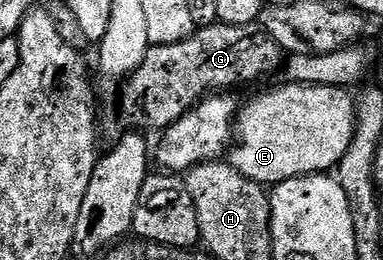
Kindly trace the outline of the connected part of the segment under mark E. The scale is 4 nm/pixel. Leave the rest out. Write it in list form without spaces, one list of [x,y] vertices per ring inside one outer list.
[[[285,82],[282,88],[273,88],[257,96],[240,109],[235,121],[235,143],[231,148],[231,163],[243,178],[262,186],[276,186],[291,178],[329,174],[347,154],[351,138],[355,138],[357,105],[346,89],[331,84],[294,84]]]

